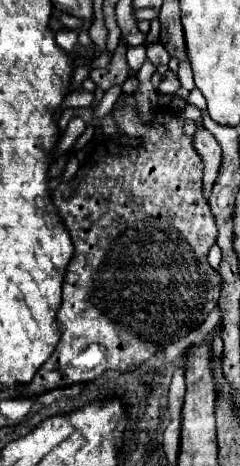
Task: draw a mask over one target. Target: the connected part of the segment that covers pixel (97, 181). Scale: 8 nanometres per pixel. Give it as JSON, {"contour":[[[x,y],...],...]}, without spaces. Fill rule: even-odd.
{"contour":[[[164,107],[156,111],[152,123],[142,123],[128,111],[130,109],[122,111],[116,121],[126,135],[140,135],[142,147],[128,149],[122,157],[106,157],[92,173],[62,183],[52,191],[52,203],[72,237],[74,255],[64,275],[62,305],[58,309],[58,323],[62,325],[60,343],[48,363],[44,363],[34,379],[24,385],[24,397],[68,387],[68,383],[92,381],[110,369],[124,373],[130,365],[142,365],[156,351],[190,333],[194,325],[200,325],[204,315],[218,305],[222,279],[206,259],[210,247],[216,243],[218,229],[202,197],[202,159],[192,147],[192,137],[186,137],[182,131],[184,119],[182,115],[172,115],[170,109]],[[90,343],[102,347],[106,363],[92,371],[70,371],[72,355],[82,353]]]}

